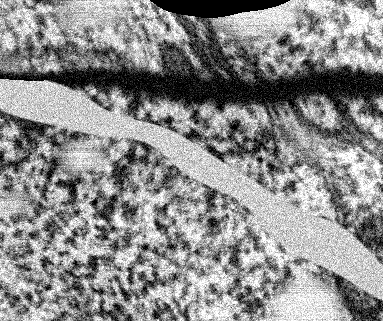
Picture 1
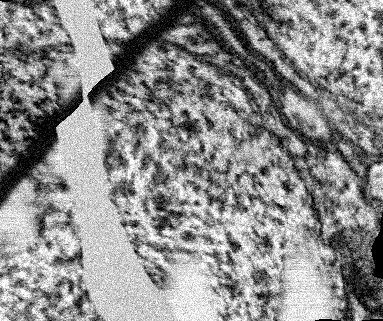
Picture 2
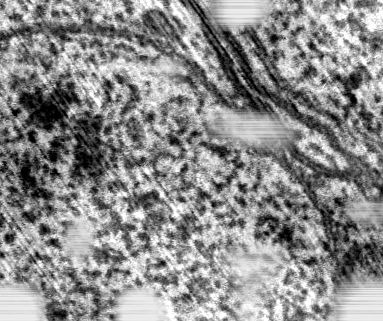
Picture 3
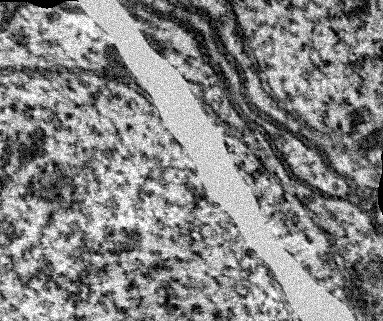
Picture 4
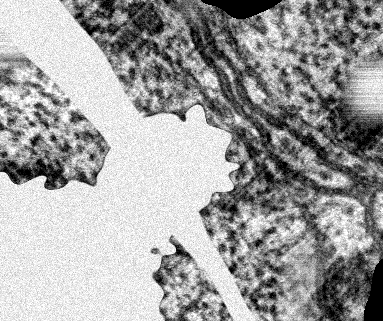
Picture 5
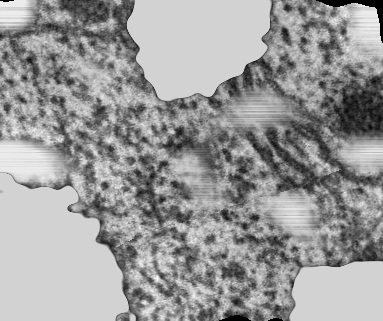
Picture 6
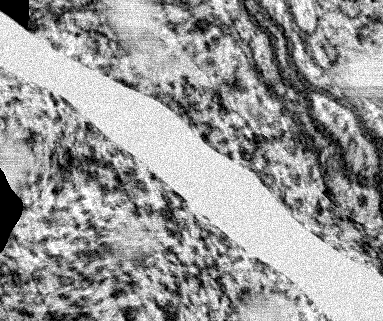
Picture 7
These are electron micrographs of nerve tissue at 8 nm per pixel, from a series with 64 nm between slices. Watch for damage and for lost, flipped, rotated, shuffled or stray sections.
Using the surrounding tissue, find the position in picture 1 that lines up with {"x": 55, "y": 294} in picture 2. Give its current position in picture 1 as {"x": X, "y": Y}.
{"x": 80, "y": 301}

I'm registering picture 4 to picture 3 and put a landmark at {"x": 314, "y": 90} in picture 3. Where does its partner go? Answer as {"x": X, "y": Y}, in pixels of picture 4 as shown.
{"x": 304, "y": 108}

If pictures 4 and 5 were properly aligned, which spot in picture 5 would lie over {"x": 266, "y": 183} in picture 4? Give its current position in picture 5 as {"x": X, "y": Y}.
{"x": 251, "y": 179}

